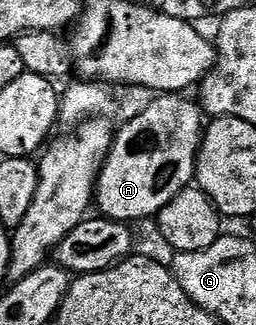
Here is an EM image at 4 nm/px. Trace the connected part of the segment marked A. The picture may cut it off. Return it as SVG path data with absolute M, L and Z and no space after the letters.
M179 93L153 98L156 99L141 114L115 131L108 159L96 179L95 209L116 222L137 224L143 218L155 219L178 192L193 185L196 177L196 155L206 129L201 107Z

